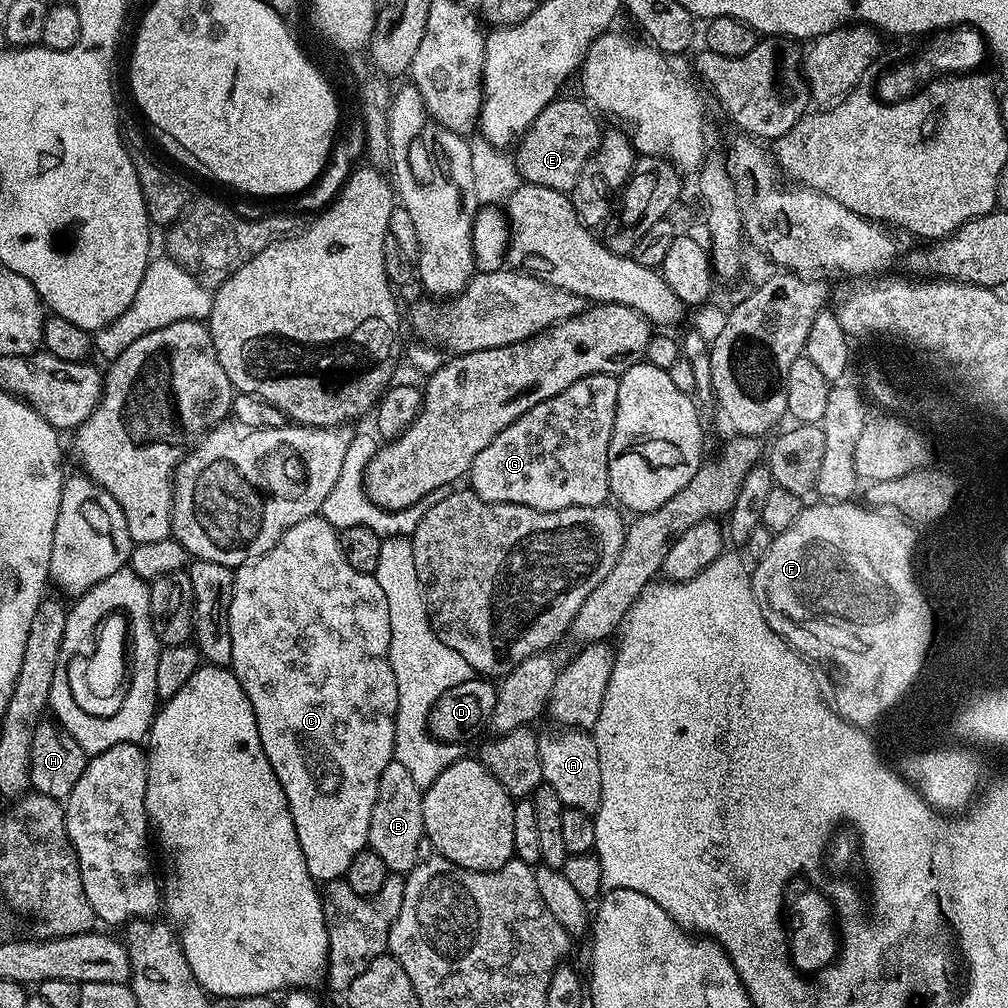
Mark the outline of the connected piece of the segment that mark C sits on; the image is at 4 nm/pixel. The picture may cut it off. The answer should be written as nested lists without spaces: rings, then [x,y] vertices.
[[[320,514],[306,518],[290,526],[278,538],[278,542],[266,554],[235,569],[234,590],[230,598],[228,621],[230,622],[231,669],[238,678],[246,698],[254,706],[254,718],[258,722],[258,734],[262,738],[262,750],[286,794],[290,806],[290,818],[294,818],[294,830],[298,830],[298,846],[302,846],[302,858],[306,858],[306,870],[317,882],[339,880],[347,877],[350,862],[359,852],[368,848],[370,818],[374,814],[374,802],[378,796],[378,782],[382,770],[393,760],[395,742],[395,716],[398,710],[398,682],[388,661],[390,646],[390,611],[381,586],[371,572],[359,572],[342,558],[337,529]]]

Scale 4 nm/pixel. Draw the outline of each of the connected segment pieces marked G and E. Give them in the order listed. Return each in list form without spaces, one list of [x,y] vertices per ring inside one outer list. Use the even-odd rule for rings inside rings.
[[[587,376],[574,386],[566,386],[562,394],[538,402],[526,414],[522,414],[506,430],[482,450],[472,463],[470,473],[471,491],[491,504],[521,504],[534,510],[553,512],[574,506],[598,507],[609,499],[608,447],[614,430],[614,418],[618,406],[619,379],[616,376]]]
[[[557,98],[552,100],[544,107],[542,114],[538,114],[538,118],[534,118],[532,125],[524,131],[523,136],[515,145],[514,159],[517,170],[520,172],[521,181],[538,186],[550,186],[550,190],[558,190],[565,194],[571,193],[581,170],[584,169],[586,162],[594,155],[601,142],[602,127],[600,128],[596,119],[598,119],[597,113],[583,99],[563,100],[563,98]]]

